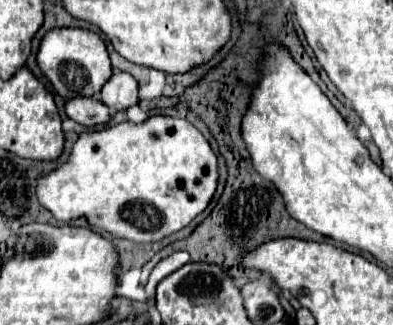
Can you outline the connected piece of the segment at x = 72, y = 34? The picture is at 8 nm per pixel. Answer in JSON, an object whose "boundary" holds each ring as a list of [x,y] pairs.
{"boundary":[[[51,28],[39,42],[37,64],[45,78],[53,84],[53,90],[63,98],[95,96],[109,80],[111,60],[105,42],[99,34],[87,28]]]}

